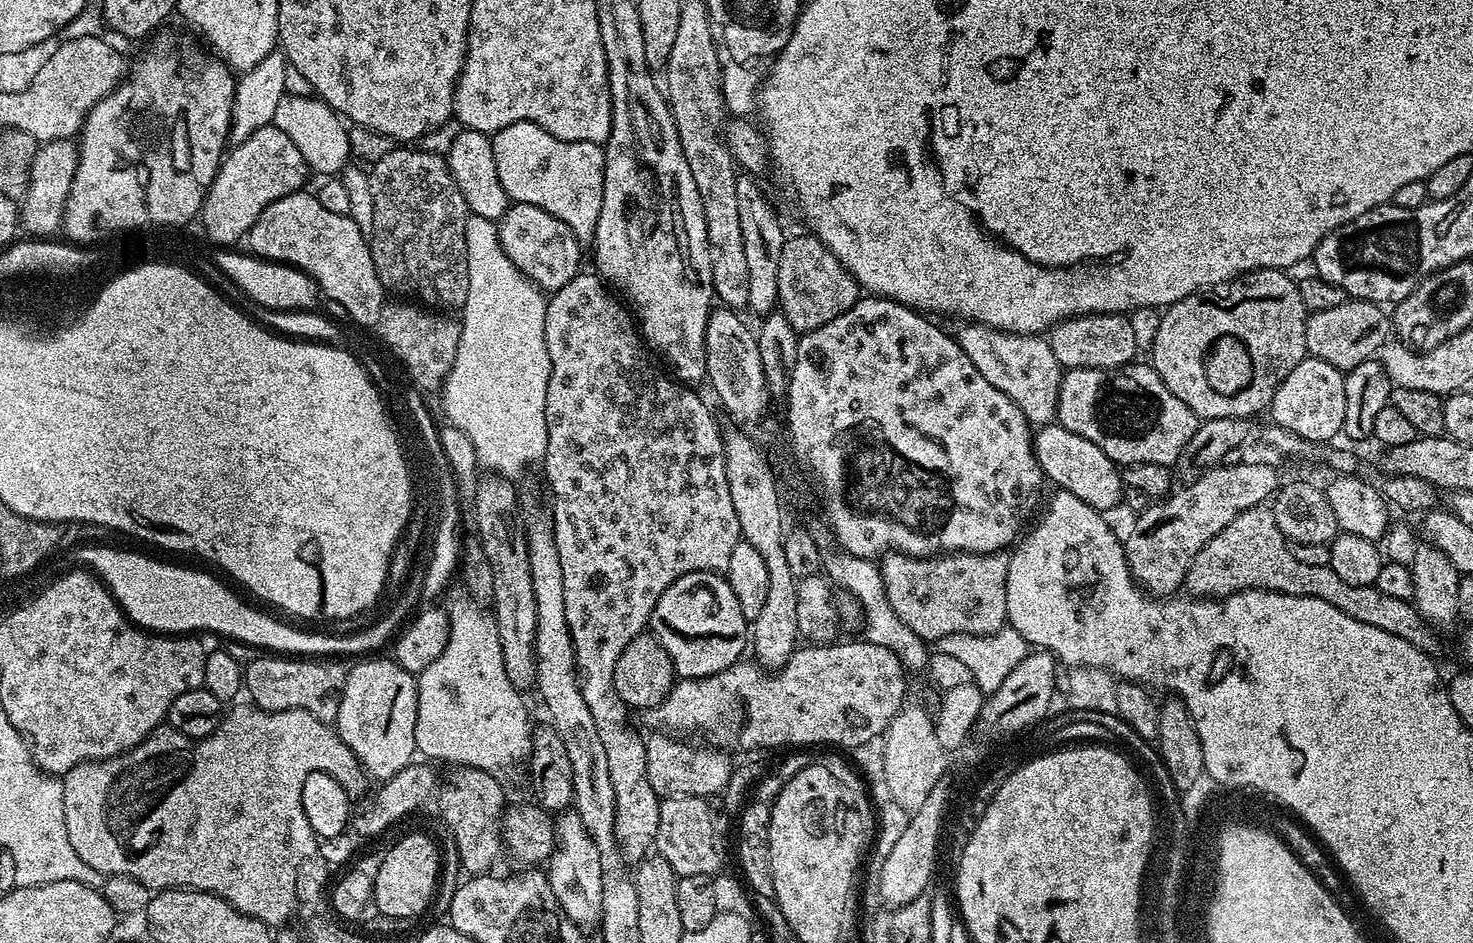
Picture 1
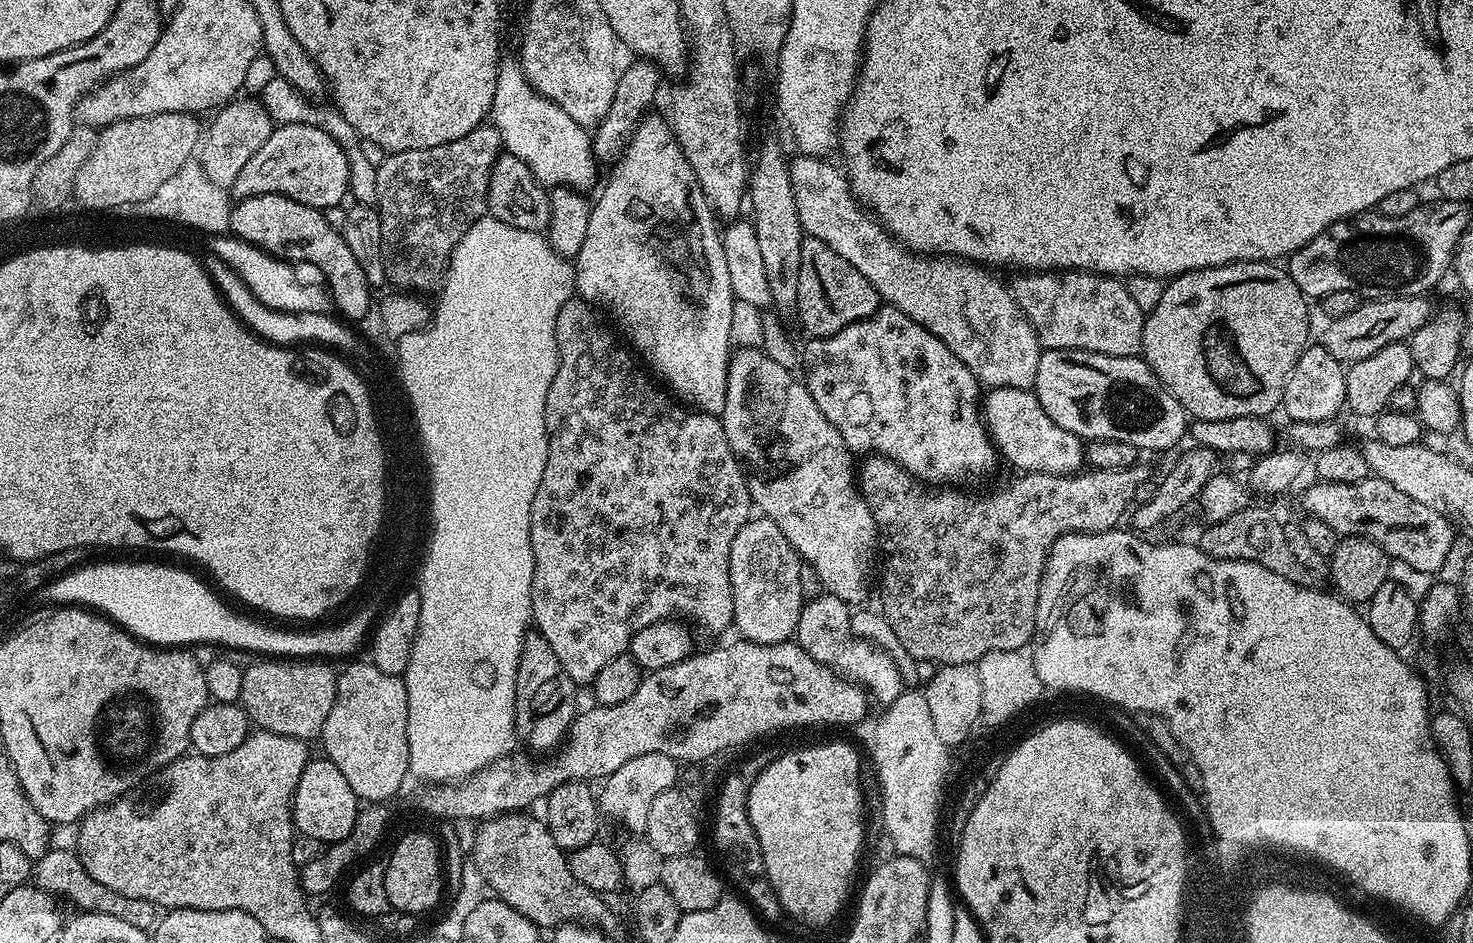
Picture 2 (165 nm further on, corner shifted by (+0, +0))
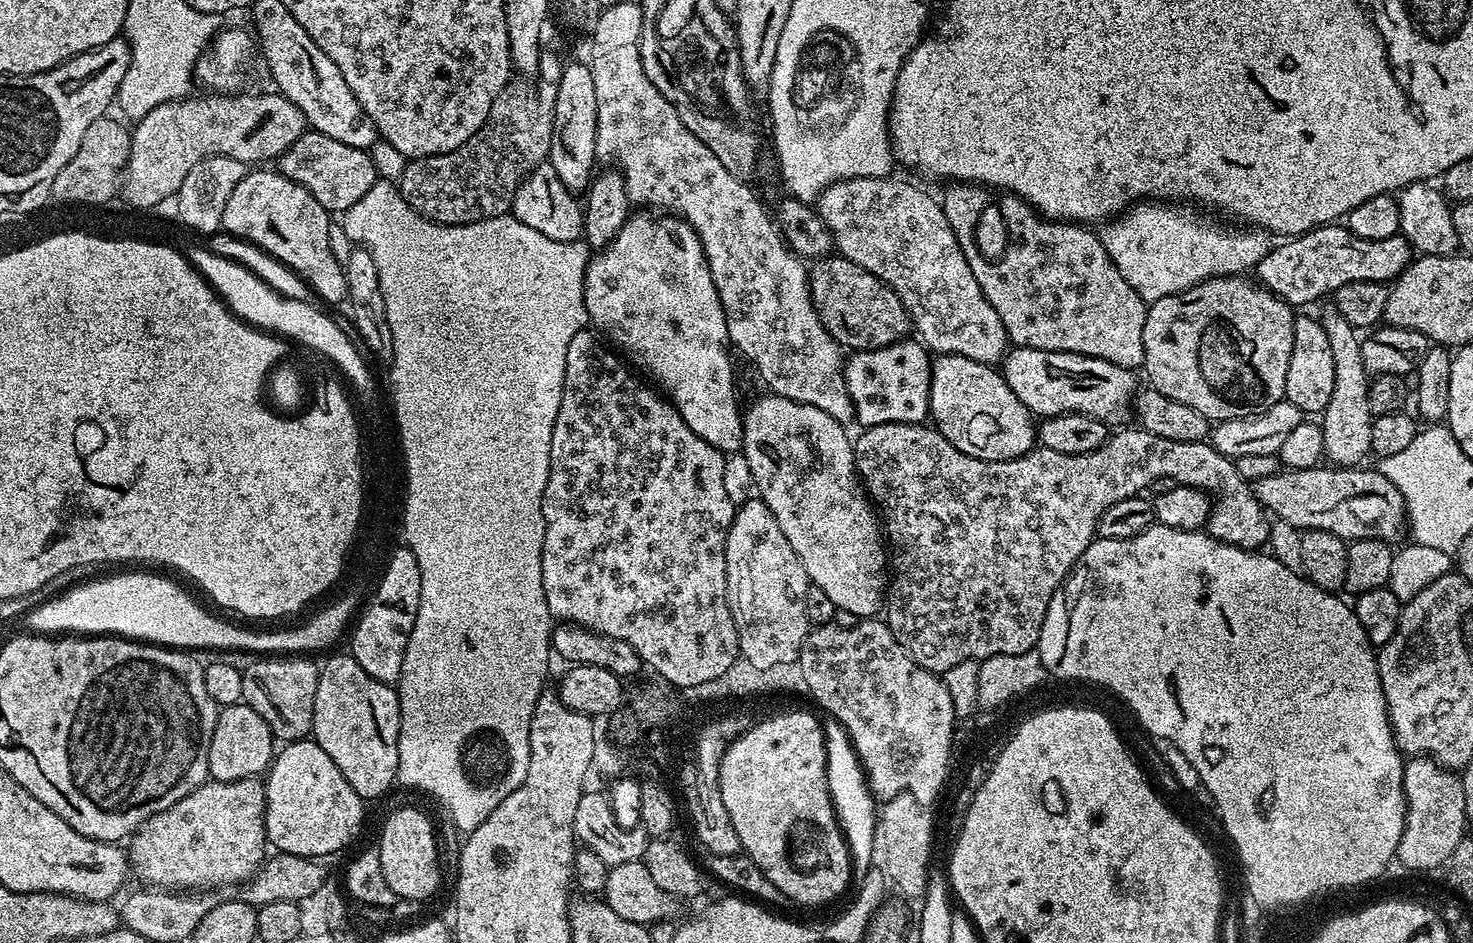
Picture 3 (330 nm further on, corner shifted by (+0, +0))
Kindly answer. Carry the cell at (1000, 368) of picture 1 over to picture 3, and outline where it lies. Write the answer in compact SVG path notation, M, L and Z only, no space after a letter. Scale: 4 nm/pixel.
M887 175L836 180L820 193L818 211L830 230L835 251L892 287L894 294L902 298L915 335L925 348L941 356L961 356L974 362L999 365L1010 348L1006 326L1002 326L1002 318L998 318L986 294L982 294L978 278L970 274L970 265L958 246L958 238L954 238L954 230L946 222L943 203L908 180L892 179Z

